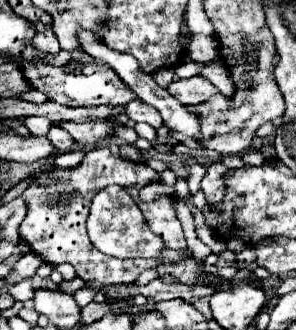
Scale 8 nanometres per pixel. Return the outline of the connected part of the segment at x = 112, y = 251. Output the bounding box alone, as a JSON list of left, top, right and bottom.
[86,186,164,258]

